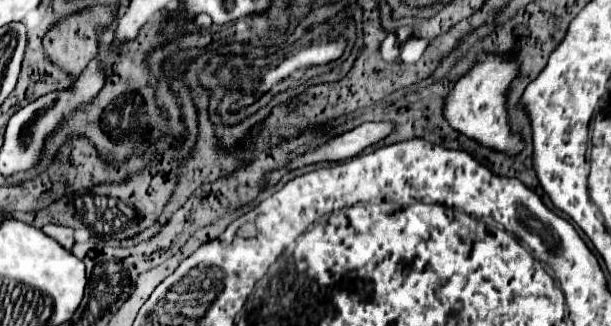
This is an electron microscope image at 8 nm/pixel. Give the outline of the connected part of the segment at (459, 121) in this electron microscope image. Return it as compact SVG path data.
M481 54L477 64L469 74L465 74L445 102L445 118L449 124L467 134L469 138L475 138L479 144L485 144L487 148L517 154L523 146L519 136L509 134L507 124L507 112L505 112L505 92L509 88L511 78L515 76L515 64L509 60L503 60L501 56L493 54Z

